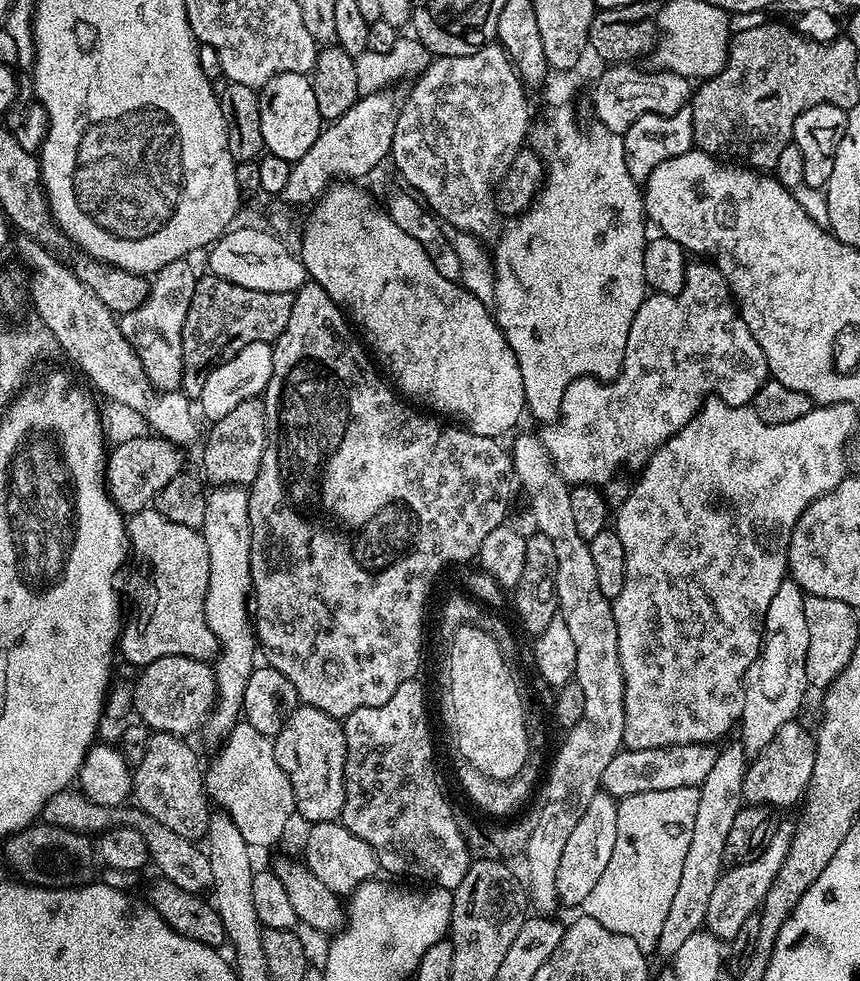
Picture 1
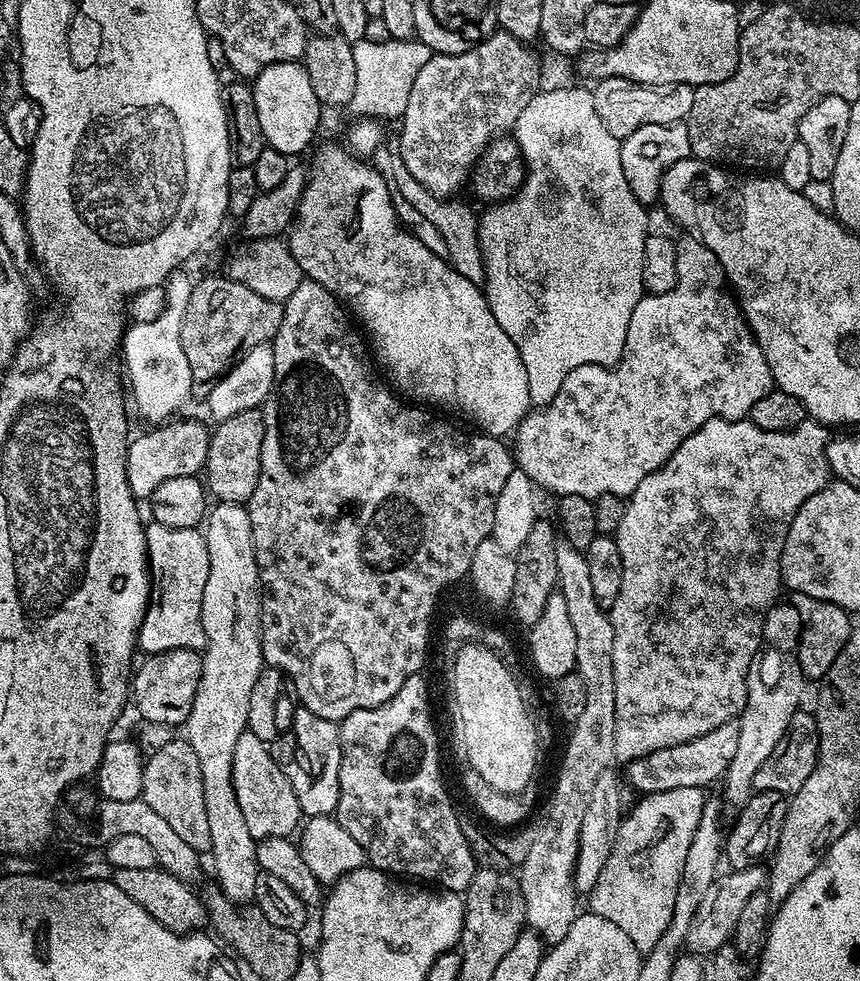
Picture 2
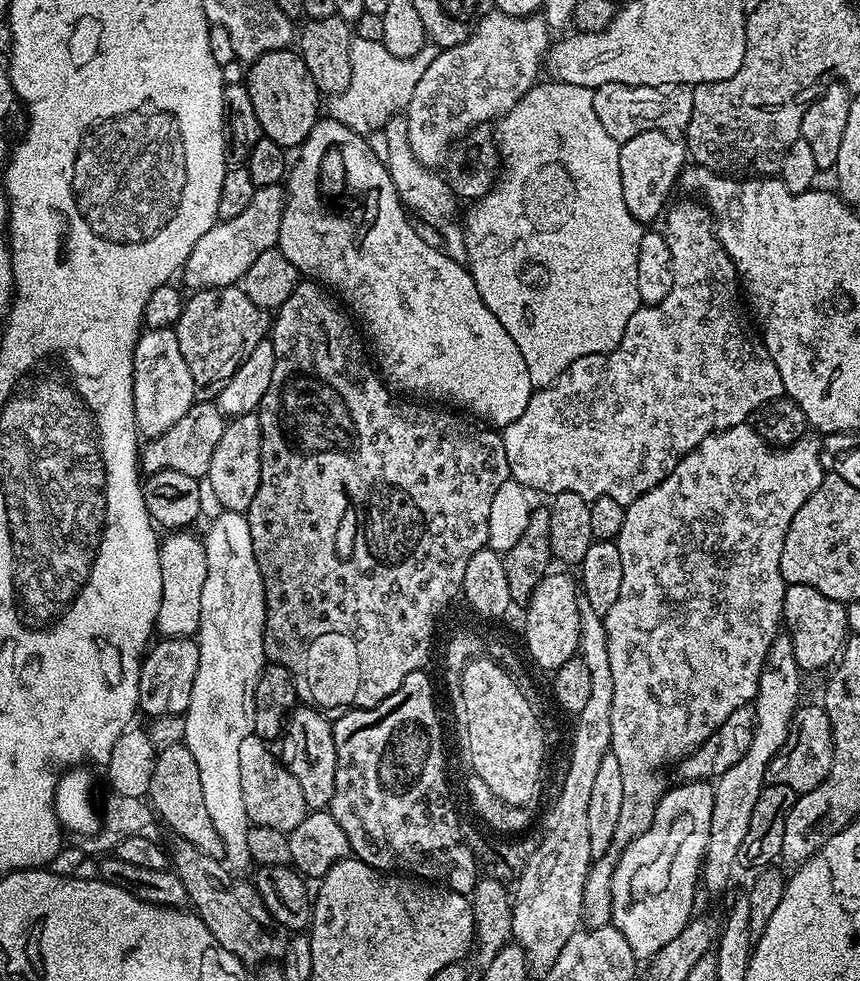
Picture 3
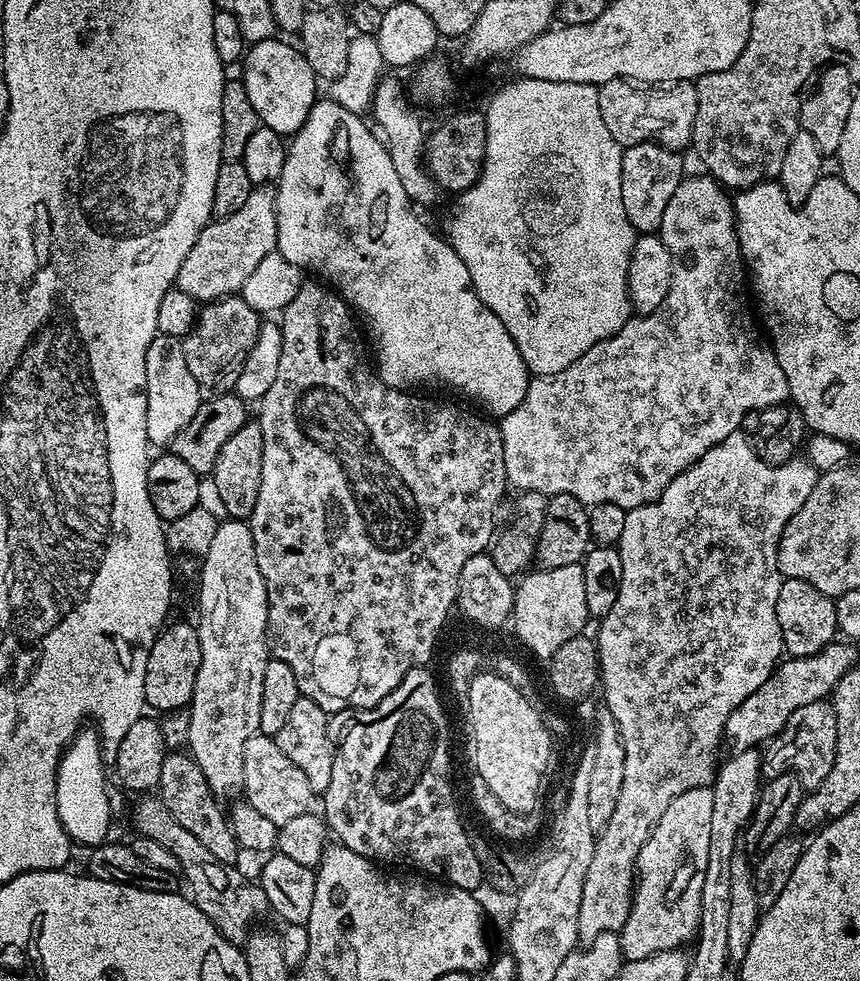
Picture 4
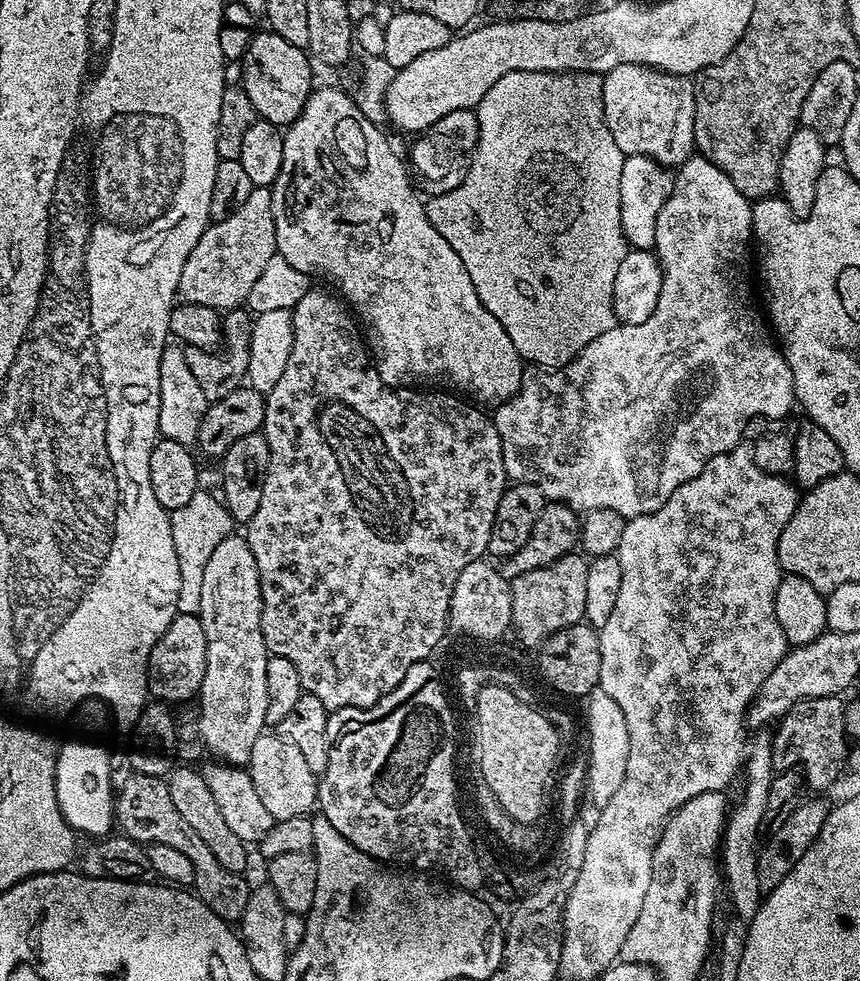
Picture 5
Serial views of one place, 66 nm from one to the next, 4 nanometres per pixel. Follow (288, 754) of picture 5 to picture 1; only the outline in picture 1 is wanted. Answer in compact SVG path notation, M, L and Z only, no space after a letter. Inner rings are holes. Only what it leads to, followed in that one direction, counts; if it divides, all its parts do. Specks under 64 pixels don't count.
M237 722L219 745L220 753L204 774L205 789L213 801L238 826L238 834L246 838L253 850L268 848L284 836L288 823L294 820L296 803L290 778L274 758L273 737L258 734L254 726Z

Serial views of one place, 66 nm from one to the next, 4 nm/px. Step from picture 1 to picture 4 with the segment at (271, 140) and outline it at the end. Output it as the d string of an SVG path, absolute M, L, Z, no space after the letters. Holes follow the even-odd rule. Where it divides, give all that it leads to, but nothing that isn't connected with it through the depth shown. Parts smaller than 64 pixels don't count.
M284 38L255 41L245 51L242 79L261 125L274 130L279 136L291 138L304 125L310 110L316 105L318 77L297 45L280 39Z

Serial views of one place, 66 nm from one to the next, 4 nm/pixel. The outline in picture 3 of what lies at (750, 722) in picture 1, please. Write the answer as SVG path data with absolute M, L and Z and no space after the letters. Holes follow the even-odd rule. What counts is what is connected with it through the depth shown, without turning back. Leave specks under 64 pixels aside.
M787 634L777 635L776 641L770 646L768 662L764 665L764 673L760 675L758 682L750 748L746 750L746 754L742 754L742 759L734 762L734 766L730 766L730 770L726 770L726 774L722 774L714 784L710 838L702 865L703 887L708 887L712 892L726 891L732 880L732 871L737 871L738 846L742 846L742 838L746 838L746 830L750 827L750 814L754 814L758 794L764 789L764 775L768 763L786 742L788 724L801 703L800 679L802 673L794 659L792 637Z

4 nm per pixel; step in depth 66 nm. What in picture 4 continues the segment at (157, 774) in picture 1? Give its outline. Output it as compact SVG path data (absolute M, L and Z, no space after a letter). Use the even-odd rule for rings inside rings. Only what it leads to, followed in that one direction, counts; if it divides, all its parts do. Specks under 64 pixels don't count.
M180 750L165 755L158 785L158 798L164 803L166 810L170 810L174 822L190 830L190 834L194 834L194 838L198 838L198 842L202 842L202 846L206 846L206 850L214 854L219 864L232 866L237 863L236 855L241 855L242 849L235 834L232 833L229 817L225 811L223 814L220 810L221 803L210 790L206 774L202 774L198 762L192 759L191 755Z

